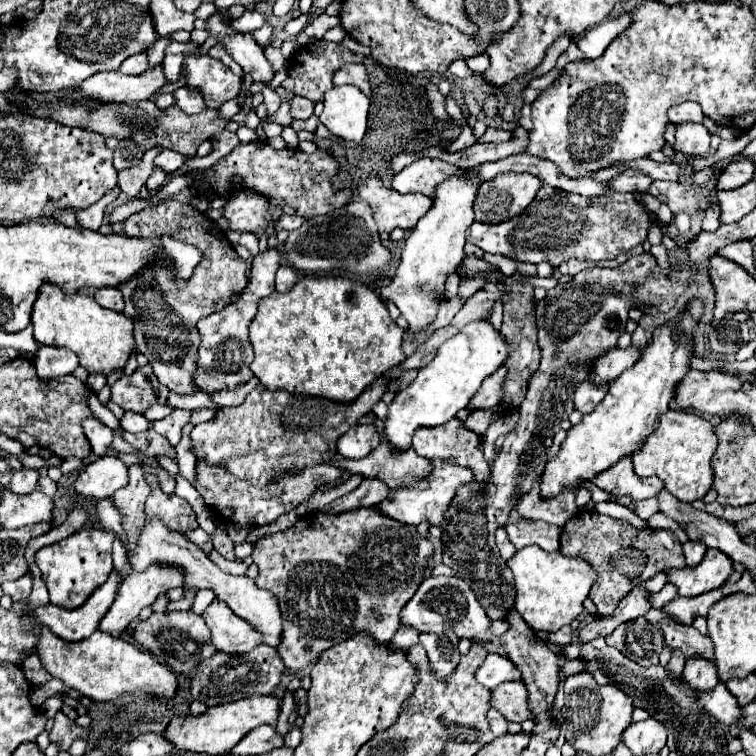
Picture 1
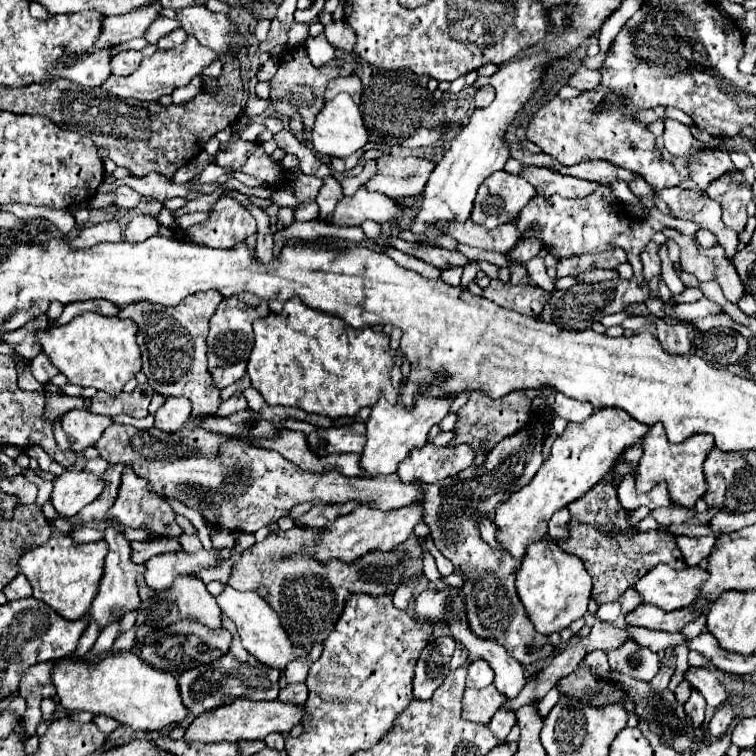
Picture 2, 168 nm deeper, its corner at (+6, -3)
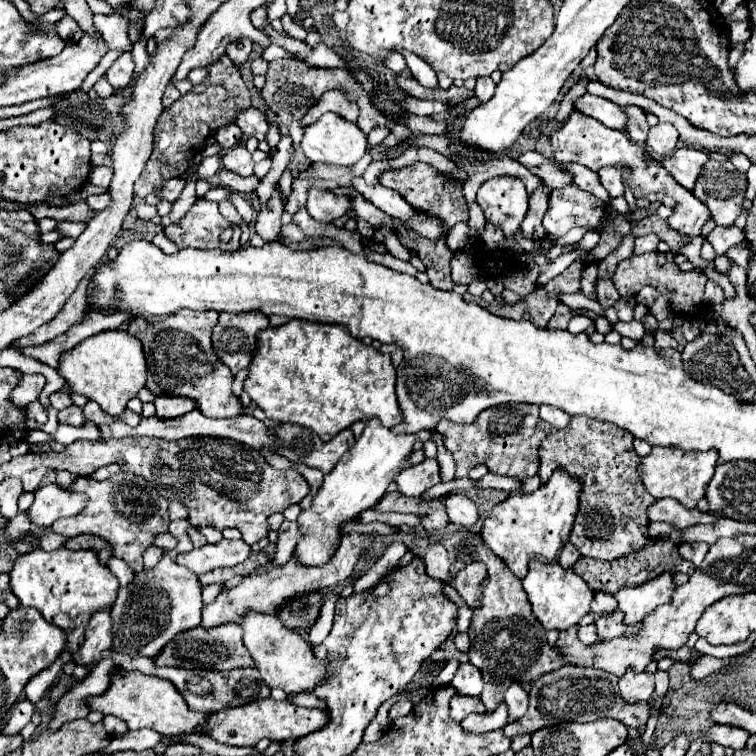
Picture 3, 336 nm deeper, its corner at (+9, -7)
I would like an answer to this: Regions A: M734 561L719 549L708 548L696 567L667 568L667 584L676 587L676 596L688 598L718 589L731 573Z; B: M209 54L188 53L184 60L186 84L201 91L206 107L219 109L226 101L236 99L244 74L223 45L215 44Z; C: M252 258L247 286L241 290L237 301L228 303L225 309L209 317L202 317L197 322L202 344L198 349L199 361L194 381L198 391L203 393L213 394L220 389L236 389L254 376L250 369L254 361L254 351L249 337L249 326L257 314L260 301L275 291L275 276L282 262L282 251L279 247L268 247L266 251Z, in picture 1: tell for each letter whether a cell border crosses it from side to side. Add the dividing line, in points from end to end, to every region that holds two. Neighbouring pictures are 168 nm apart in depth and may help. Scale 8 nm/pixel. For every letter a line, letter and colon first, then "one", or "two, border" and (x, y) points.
A: one
B: two, border (207, 54), (220, 60), (241, 76)
C: one

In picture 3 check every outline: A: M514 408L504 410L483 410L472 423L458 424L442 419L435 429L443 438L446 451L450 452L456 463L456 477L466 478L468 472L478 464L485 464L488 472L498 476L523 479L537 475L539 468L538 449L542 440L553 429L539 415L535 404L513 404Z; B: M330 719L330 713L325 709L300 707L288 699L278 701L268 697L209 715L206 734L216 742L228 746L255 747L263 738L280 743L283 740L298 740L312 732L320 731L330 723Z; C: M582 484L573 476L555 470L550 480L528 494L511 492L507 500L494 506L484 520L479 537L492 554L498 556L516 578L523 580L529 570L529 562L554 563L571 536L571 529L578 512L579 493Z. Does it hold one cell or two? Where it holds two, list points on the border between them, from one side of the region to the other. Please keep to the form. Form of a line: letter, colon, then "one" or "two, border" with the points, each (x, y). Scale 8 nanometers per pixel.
A: one
B: one
C: one

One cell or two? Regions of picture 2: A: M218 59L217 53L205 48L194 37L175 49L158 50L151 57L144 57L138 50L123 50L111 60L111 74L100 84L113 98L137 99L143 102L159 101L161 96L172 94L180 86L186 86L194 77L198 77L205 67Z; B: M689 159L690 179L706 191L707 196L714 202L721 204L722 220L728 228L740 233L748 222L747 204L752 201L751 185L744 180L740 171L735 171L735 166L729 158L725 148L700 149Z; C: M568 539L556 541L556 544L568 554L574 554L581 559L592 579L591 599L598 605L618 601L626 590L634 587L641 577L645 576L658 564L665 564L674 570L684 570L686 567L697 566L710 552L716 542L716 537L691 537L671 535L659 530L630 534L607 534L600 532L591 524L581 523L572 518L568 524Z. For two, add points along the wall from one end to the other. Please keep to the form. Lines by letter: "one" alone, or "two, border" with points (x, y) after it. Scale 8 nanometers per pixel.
A: two, border (144, 57), (136, 69), (128, 75), (119, 76), (111, 73)
B: two, border (735, 171), (725, 172), (715, 179), (706, 190)
C: two, border (674, 535), (675, 543), (686, 566)

